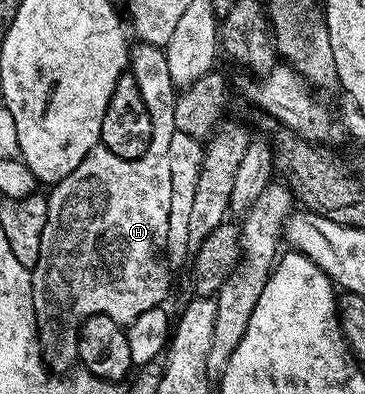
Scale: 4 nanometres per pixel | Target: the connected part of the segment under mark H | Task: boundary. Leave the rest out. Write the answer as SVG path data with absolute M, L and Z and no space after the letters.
M139 44L136 50L132 49L129 54L129 72L136 78L136 84L141 90L141 98L148 108L149 116L152 118L152 136L149 140L148 150L139 159L129 160L122 159L107 150L106 146L100 144L89 151L85 156L85 160L81 160L81 164L77 164L77 168L73 168L73 172L69 172L69 176L65 176L61 181L54 183L50 187L51 194L48 193L46 195L48 218L45 220L45 228L41 232L39 258L36 260L35 265L30 267L30 272L31 287L33 288L33 308L37 316L37 328L39 329L39 349L43 355L44 362L55 372L67 372L76 365L79 357L79 327L89 316L104 314L115 322L129 324L133 320L137 320L137 316L141 316L141 312L149 312L162 307L164 305L163 301L167 298L167 293L171 290L170 272L172 273L172 271L163 257L167 248L167 233L169 232L169 204L173 196L173 180L169 180L169 144L172 142L176 131L173 108L177 97L177 87L173 84L173 78L169 76L167 55L158 46Z

